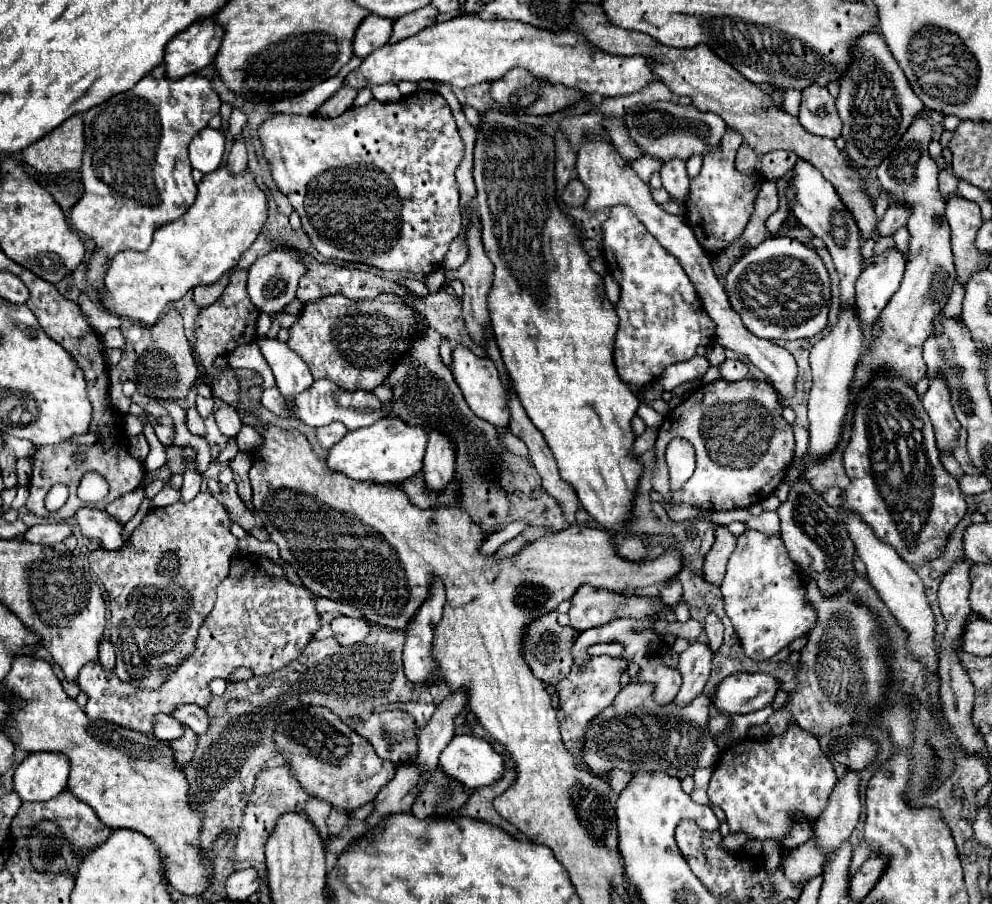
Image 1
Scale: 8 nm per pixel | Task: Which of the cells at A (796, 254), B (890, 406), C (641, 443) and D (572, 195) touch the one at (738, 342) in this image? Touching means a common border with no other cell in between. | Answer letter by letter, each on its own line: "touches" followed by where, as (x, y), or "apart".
A: touches (741, 318)
B: apart
C: apart
D: touches (584, 188)

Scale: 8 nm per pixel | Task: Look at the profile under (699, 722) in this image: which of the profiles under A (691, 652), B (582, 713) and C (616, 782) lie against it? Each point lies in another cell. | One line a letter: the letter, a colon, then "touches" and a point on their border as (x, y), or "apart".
A: touches (689, 702)
B: touches (588, 725)
C: touches (622, 770)

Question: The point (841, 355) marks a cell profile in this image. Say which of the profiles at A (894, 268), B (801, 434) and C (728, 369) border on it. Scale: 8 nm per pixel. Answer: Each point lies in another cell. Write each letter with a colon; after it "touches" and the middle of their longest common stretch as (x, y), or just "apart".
A: touches (858, 318)
B: touches (808, 437)
C: apart

